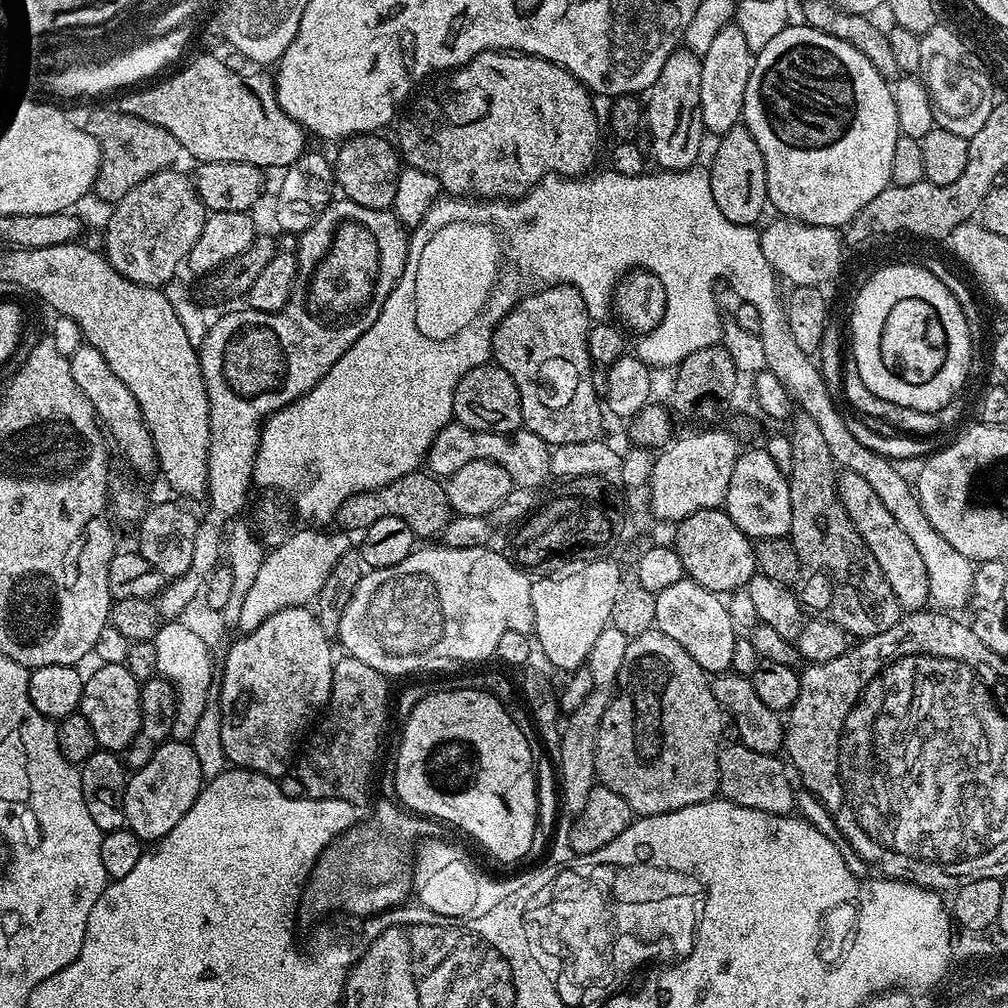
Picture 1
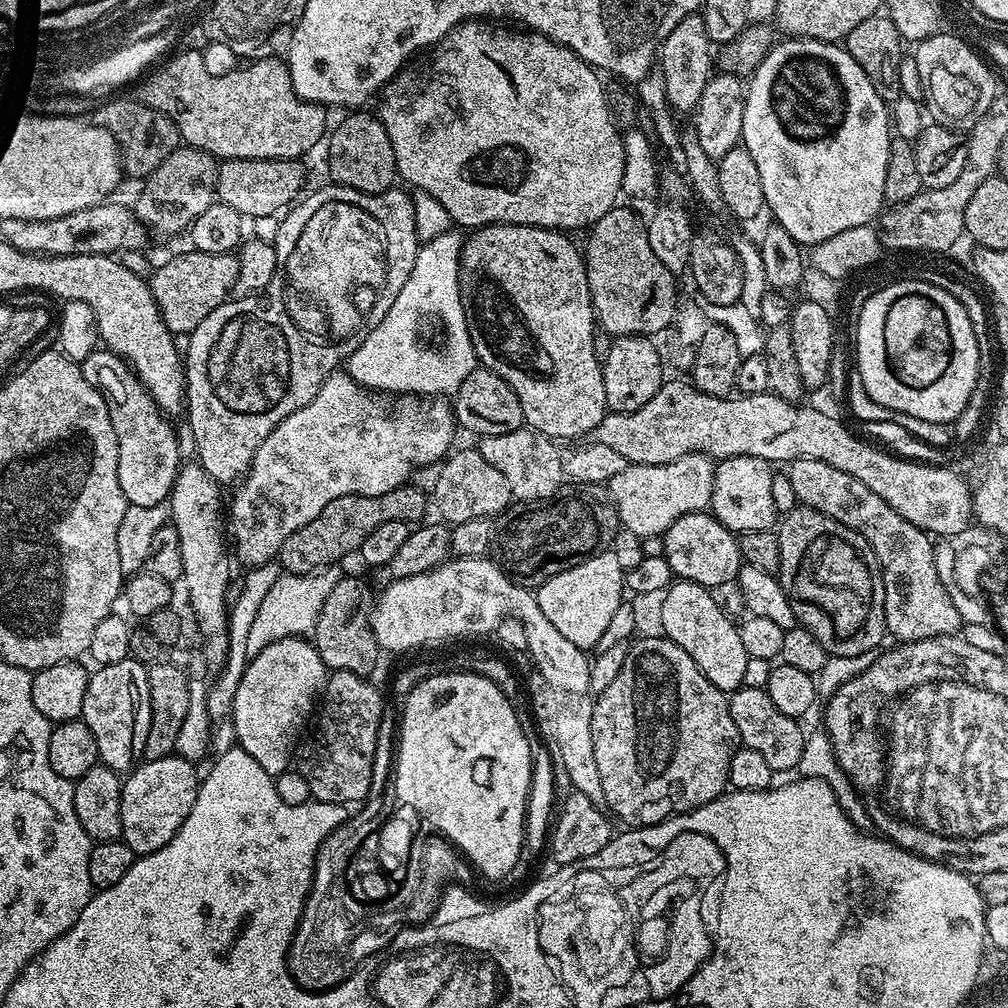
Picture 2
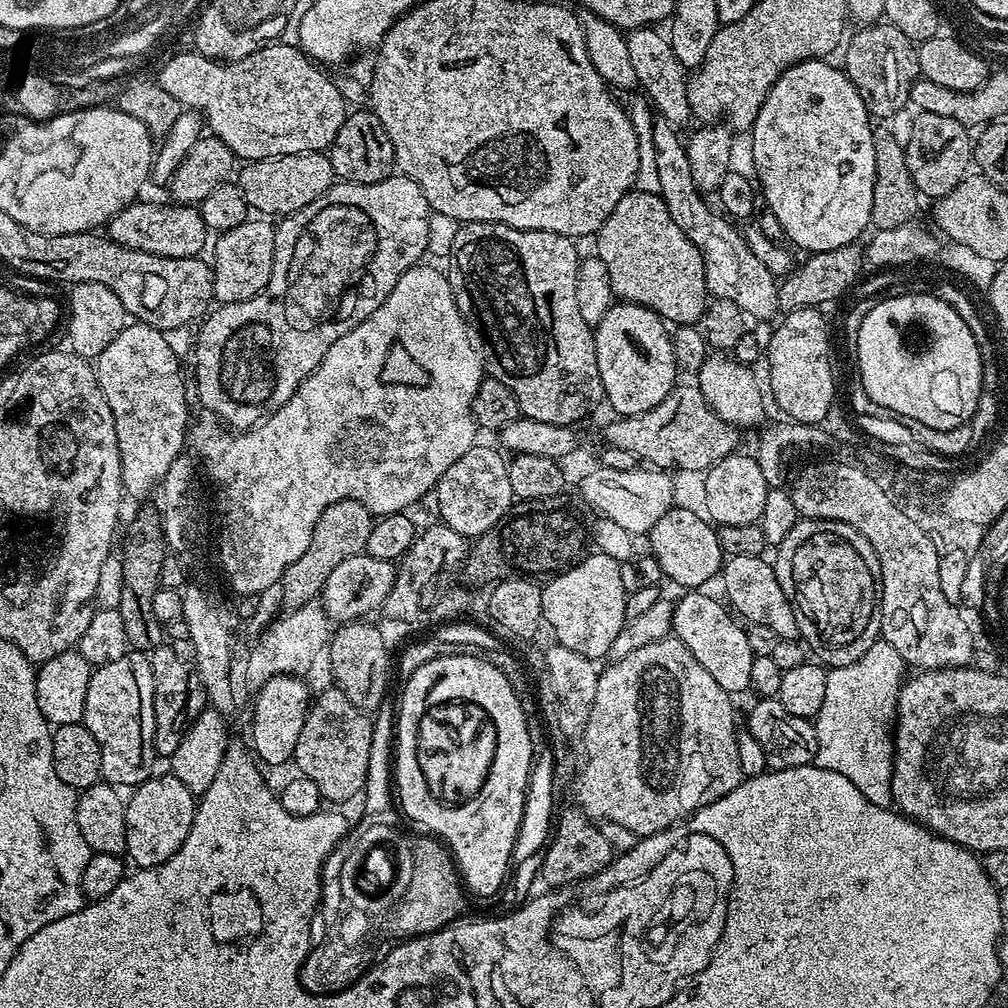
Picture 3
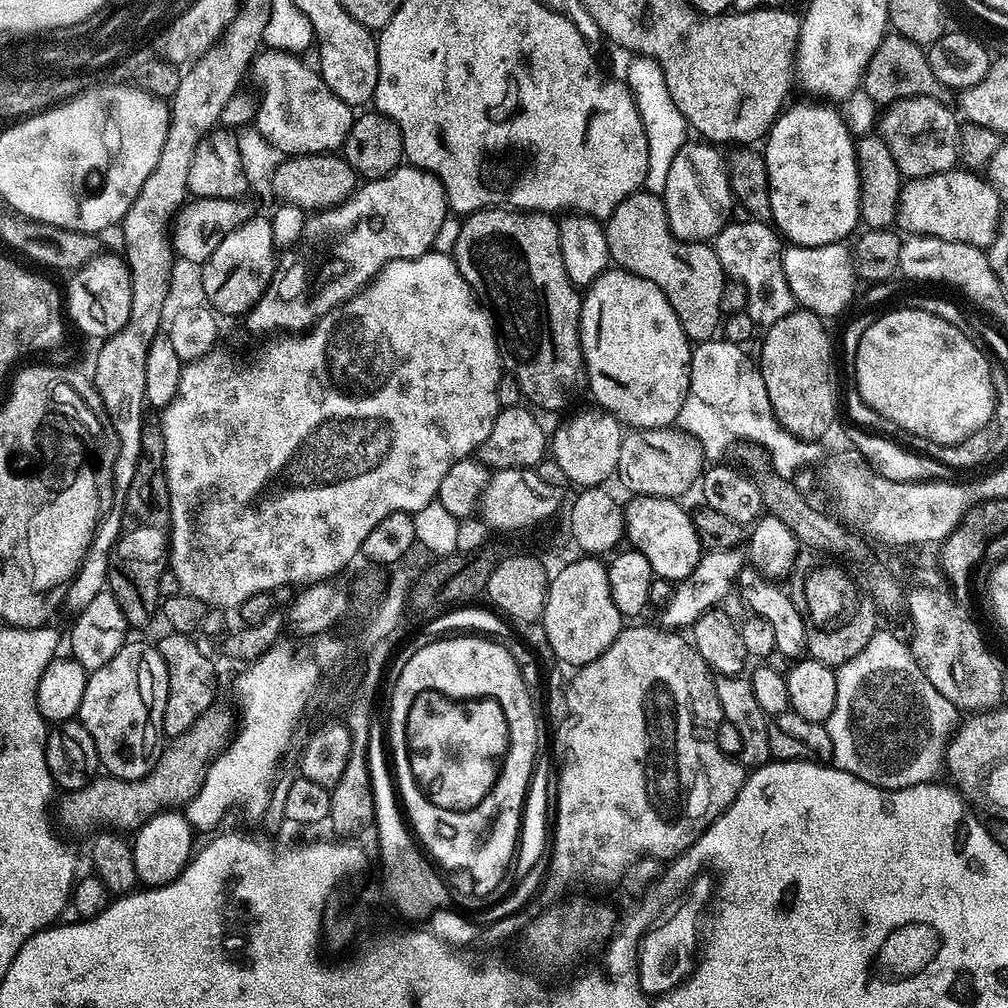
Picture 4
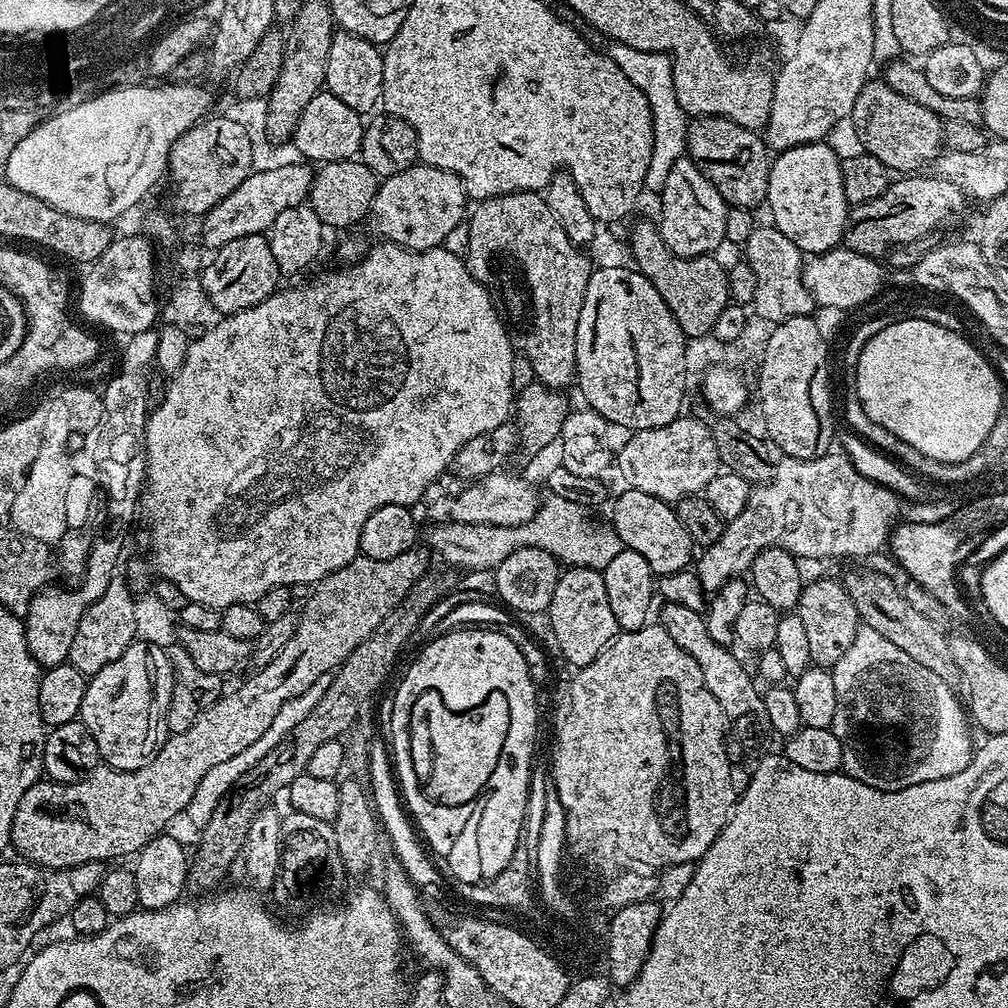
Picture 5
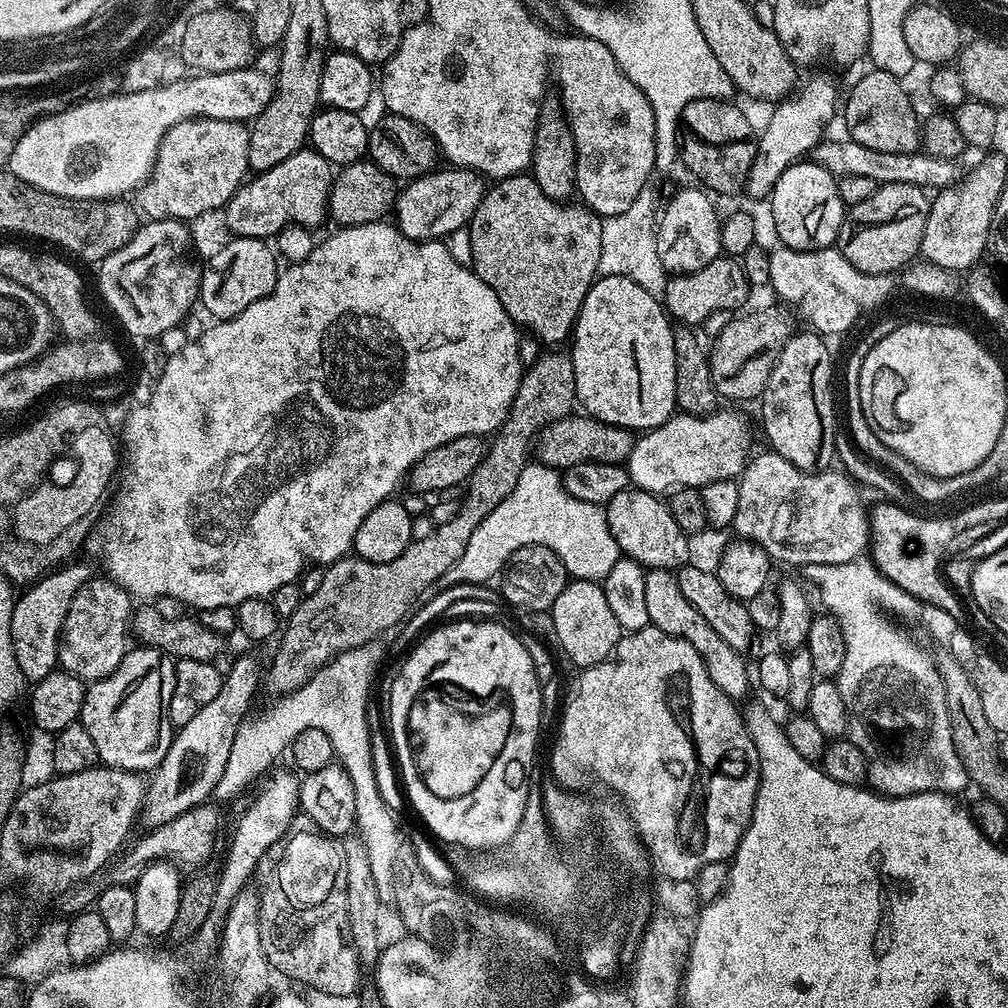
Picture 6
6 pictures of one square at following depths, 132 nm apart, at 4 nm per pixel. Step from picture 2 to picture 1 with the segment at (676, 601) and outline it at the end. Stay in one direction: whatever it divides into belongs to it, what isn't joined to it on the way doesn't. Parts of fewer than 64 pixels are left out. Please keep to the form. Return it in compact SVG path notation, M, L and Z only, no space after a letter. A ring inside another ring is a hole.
M687 578L674 582L674 586L655 595L655 631L666 634L666 638L674 638L674 642L678 642L678 646L682 646L682 650L686 650L686 654L698 662L703 672L719 674L729 671L738 633L732 625L732 616L727 606L720 601L723 599Z

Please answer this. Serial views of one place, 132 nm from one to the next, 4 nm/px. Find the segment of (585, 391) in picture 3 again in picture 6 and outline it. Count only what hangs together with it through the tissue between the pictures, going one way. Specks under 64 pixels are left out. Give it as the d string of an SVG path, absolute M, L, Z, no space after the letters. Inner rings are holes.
M517 174L497 179L485 191L482 202L478 202L478 210L474 210L466 225L470 234L472 271L498 294L498 302L502 302L506 314L510 314L516 325L529 330L548 346L563 345L560 343L571 337L582 302L597 279L599 255L602 254L603 219L591 208L572 203L552 200L542 194L531 175Z

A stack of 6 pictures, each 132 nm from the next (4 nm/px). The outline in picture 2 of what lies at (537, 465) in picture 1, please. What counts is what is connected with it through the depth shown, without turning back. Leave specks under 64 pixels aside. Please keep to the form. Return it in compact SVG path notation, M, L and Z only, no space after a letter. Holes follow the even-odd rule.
M522 427L510 430L510 434L494 434L482 436L478 440L478 450L494 470L506 478L512 491L512 499L516 502L536 504L540 500L550 500L557 495L556 492L566 483L564 473L565 457L560 454L561 445L550 436L544 436L533 428Z

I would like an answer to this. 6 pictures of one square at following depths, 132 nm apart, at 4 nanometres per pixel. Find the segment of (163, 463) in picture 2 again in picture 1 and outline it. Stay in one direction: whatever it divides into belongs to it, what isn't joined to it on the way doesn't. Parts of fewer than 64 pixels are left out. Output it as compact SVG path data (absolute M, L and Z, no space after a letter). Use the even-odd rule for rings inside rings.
M83 343L78 350L69 357L71 362L70 374L74 382L91 402L97 419L107 430L111 441L122 450L127 462L138 472L148 472L155 469L156 451L153 448L152 435L148 432L144 419L141 416L140 403L130 393L129 388L108 366L98 353L96 347Z

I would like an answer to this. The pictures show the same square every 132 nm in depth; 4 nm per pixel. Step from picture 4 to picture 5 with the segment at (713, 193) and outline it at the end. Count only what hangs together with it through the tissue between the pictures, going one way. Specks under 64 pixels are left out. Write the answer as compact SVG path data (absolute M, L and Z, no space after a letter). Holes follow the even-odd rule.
M682 158L674 162L670 170L670 178L666 178L666 186L659 193L660 220L658 229L662 242L676 256L706 256L715 253L715 248L724 240L728 232L728 212L730 206L714 190L714 186L704 177L702 170L693 160Z

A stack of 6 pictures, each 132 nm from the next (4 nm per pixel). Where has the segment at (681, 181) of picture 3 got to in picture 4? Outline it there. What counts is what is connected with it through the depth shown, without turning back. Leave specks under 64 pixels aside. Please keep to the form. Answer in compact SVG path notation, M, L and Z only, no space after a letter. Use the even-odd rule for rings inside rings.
M729 221L712 240L725 277L743 285L747 292L745 312L758 328L766 330L786 314L795 311L794 296L786 282L781 266L782 243L779 233L765 221Z

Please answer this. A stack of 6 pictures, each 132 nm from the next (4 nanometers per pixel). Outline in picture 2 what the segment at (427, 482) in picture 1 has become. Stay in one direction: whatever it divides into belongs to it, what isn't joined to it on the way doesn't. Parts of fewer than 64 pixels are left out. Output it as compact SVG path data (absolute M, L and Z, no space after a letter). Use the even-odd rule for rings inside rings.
M411 482L390 490L390 494L339 496L322 510L322 514L318 514L318 518L314 518L314 522L306 522L302 530L286 538L280 547L278 563L285 573L316 572L319 568L343 561L343 556L351 552L352 555L359 553L362 542L366 542L366 534L373 532L377 526L383 526L385 522L415 525L425 519L423 516L427 508L430 508L429 497Z

